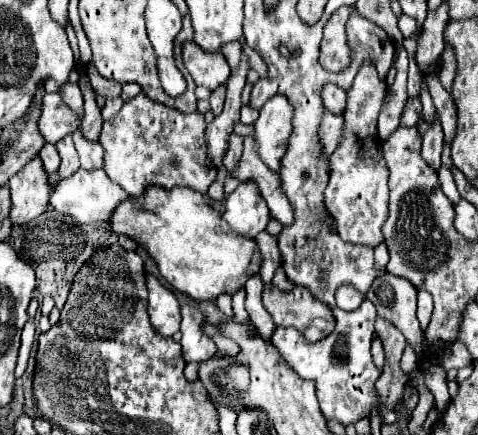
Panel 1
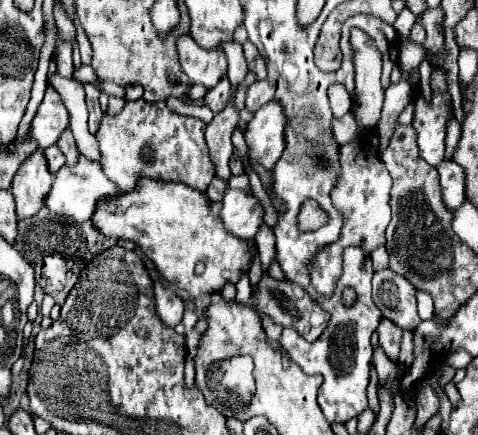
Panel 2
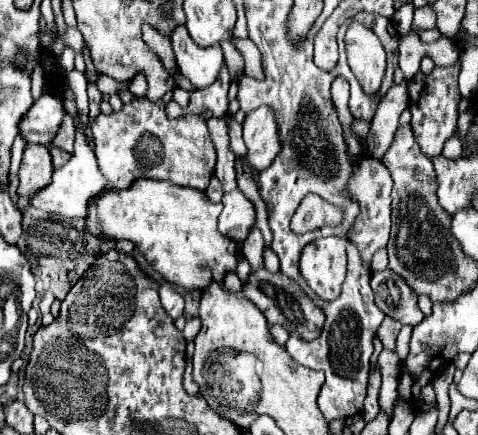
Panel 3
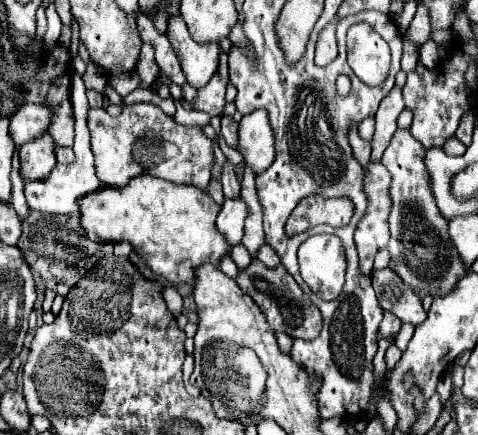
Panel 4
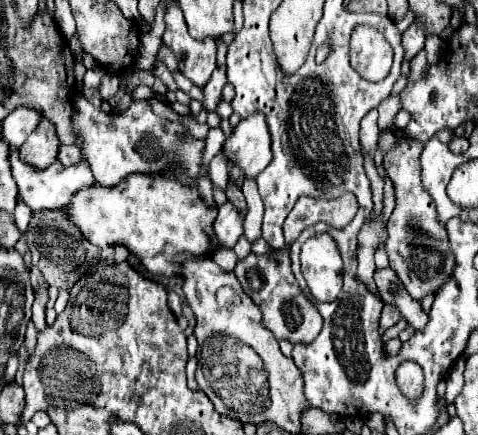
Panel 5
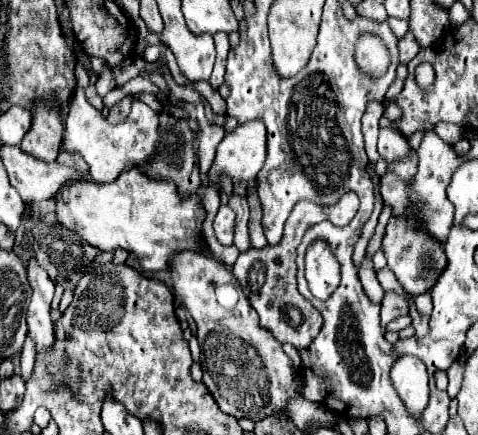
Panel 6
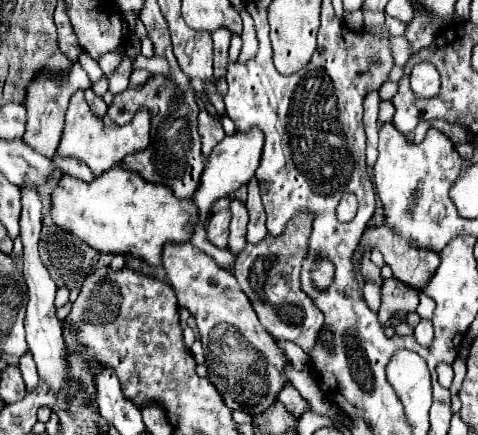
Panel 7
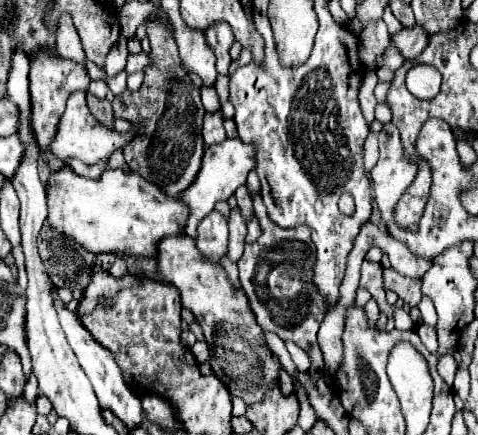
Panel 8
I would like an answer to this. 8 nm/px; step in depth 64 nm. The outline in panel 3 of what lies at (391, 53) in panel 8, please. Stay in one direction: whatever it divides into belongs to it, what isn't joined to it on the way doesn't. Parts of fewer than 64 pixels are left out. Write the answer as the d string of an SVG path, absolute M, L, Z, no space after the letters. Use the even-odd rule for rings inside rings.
M430 6L416 8L416 12L414 12L414 22L412 22L412 30L414 30L414 32L428 30L428 24L436 24L434 10L432 10Z

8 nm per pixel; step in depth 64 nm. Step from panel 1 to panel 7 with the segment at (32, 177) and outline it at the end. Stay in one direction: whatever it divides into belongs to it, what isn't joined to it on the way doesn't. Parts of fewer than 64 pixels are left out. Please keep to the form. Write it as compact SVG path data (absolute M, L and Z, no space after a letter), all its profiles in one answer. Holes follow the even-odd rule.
M74 62L72 68L68 70L68 74L58 74L58 76L48 76L46 72L36 74L36 78L32 78L28 82L28 94L26 94L26 108L28 108L28 122L26 122L26 132L24 132L24 140L28 142L28 146L32 146L36 152L40 152L46 158L52 158L56 152L56 144L60 142L60 132L64 128L64 114L68 108L68 100L76 90L88 90L90 88L90 78L84 72L84 68Z

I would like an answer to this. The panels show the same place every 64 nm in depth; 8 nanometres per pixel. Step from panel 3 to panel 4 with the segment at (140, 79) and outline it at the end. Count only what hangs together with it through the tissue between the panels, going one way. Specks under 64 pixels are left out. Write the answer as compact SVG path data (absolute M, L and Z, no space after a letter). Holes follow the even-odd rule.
M144 42L142 44L142 50L140 50L140 58L138 58L138 66L136 66L140 78L142 78L142 86L148 88L152 84L152 80L156 80L160 68L154 60L154 46L150 42Z

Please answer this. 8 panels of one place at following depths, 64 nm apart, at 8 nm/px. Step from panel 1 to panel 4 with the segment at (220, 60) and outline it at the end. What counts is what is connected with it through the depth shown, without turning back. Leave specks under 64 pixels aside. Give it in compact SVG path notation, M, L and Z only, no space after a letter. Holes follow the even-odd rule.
M176 14L168 20L166 36L182 64L186 80L194 88L202 88L204 84L208 84L208 80L212 78L212 74L218 68L218 52L220 52L218 44L216 42L196 44L190 38L188 28L180 14Z

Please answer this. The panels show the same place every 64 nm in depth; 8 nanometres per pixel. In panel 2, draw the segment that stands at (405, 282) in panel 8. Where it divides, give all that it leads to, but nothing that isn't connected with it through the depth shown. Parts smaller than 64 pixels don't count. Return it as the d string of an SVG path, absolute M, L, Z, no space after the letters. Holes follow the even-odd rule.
M384 318L378 326L378 336L380 336L380 346L382 350L392 358L392 360L398 360L398 350L400 350L400 336L402 336L402 330L392 324L388 318Z

